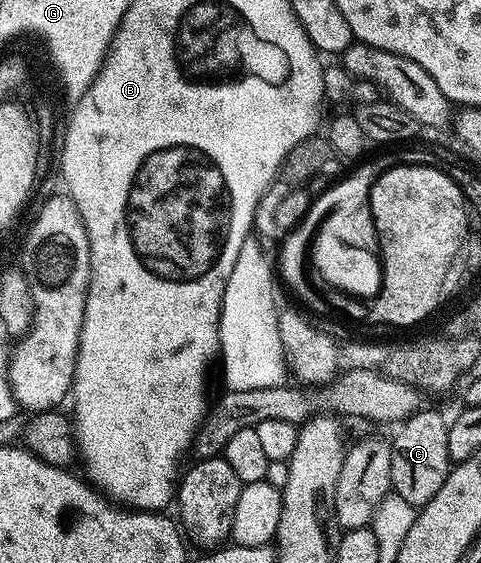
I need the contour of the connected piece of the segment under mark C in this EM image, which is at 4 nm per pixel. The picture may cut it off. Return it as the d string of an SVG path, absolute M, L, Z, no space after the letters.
M422 409L396 428L397 436L391 439L391 481L392 494L403 497L418 509L427 505L443 481L447 481L451 470L451 460L447 449L449 423L437 411Z

